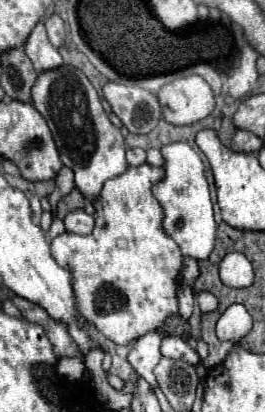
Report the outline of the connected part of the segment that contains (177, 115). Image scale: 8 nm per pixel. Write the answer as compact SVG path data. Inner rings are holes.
M189 75L165 85L157 93L157 99L161 103L163 119L171 125L197 123L215 107L213 91L199 75Z

